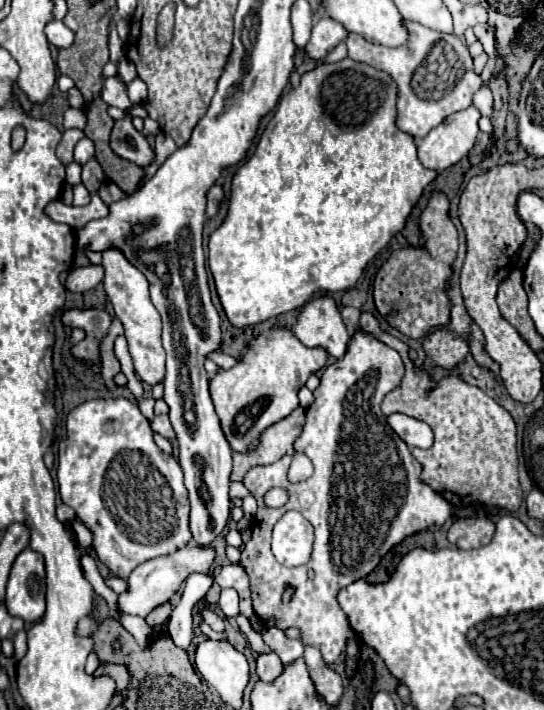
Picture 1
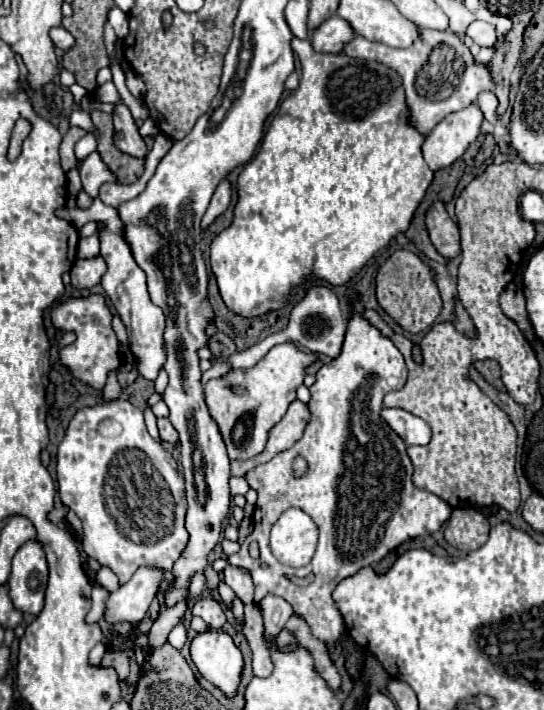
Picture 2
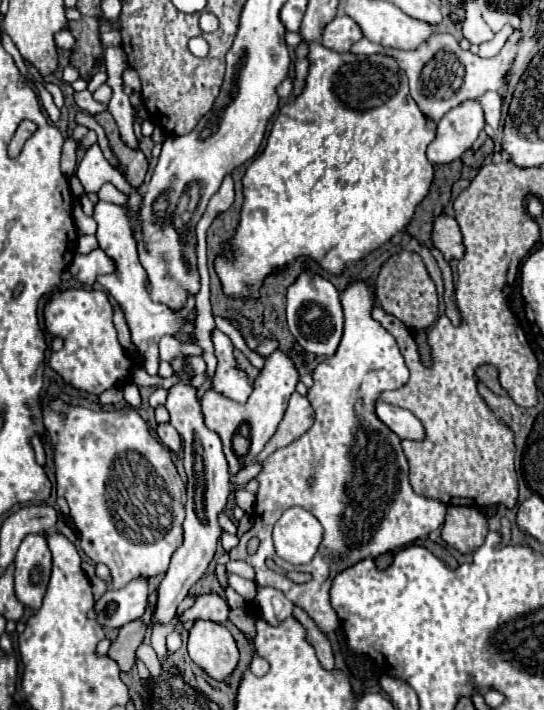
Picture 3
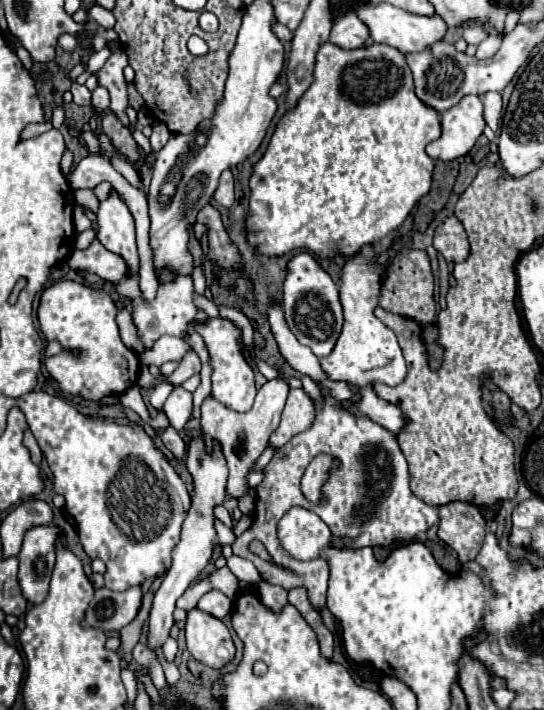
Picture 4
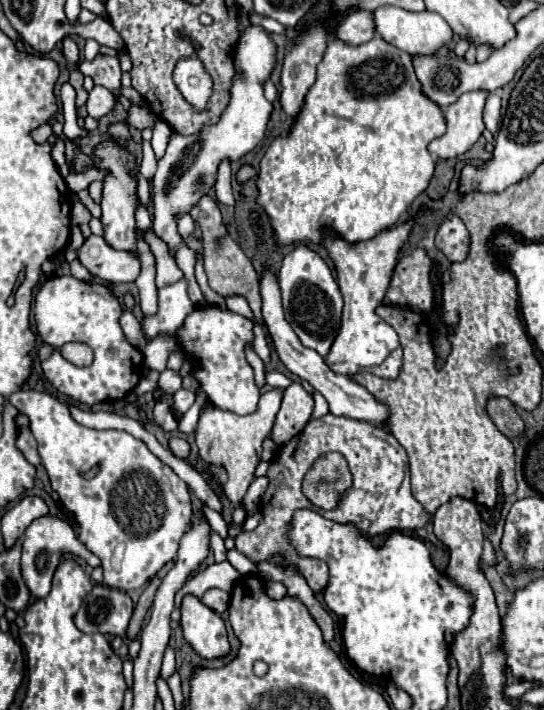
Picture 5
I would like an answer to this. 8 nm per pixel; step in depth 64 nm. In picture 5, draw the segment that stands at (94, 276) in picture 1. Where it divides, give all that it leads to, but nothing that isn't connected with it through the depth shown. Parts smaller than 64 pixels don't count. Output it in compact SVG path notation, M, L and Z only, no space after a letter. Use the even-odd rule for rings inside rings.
M94 234L86 238L78 252L66 252L68 262L74 258L78 258L90 270L90 274L106 282L134 282L140 274L140 256L136 256L136 252L120 252L108 248L108 244L104 244L104 240Z

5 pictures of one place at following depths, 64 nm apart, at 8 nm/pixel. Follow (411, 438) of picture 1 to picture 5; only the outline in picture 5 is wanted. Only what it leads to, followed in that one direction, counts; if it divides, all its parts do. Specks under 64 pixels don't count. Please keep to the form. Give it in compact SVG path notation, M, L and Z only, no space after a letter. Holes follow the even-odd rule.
M262 264L262 278L260 278L260 296L262 296L262 314L264 314L264 322L266 328L274 340L274 348L276 354L280 356L280 360L284 362L284 366L296 374L300 380L306 380L314 390L318 390L330 406L330 412L334 416L348 416L348 418L356 418L356 420L366 420L372 424L382 424L388 418L388 408L380 402L374 400L374 396L360 384L348 380L348 376L340 376L336 372L332 372L328 368L328 364L324 364L324 358L302 346L298 336L294 334L292 326L286 322L284 318L284 310L282 310L282 302L280 302L280 284L278 284L278 276L274 274L274 270L268 264Z

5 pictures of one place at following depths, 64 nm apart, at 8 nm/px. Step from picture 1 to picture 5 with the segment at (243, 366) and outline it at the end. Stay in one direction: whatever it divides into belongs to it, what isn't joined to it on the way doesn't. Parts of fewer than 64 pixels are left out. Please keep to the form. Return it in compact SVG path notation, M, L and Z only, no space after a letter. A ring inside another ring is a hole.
M270 390L260 396L258 410L250 416L238 416L234 412L226 412L226 410L214 408L214 406L208 406L200 414L198 428L196 428L198 454L202 460L208 460L208 464L220 464L226 470L228 480L222 484L222 490L232 504L240 504L248 486L256 480L254 470L260 464L262 440L272 430L274 416L280 408L280 402L282 402L282 390Z

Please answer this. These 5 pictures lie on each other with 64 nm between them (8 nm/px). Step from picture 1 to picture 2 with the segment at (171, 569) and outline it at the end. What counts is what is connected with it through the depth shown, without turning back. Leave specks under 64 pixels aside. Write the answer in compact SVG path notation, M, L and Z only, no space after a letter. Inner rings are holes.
M138 568L130 582L120 586L116 592L110 592L104 608L104 620L108 624L142 620L156 592L164 586L162 576L164 572L160 570Z

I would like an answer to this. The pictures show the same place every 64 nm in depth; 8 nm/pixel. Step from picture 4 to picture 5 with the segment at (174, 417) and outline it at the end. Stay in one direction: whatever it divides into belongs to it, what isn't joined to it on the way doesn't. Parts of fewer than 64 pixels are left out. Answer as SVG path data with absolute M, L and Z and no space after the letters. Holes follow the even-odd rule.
M178 390L178 392L174 392L174 408L180 412L180 414L184 414L192 404L194 404L194 398L196 398L196 394L194 392L190 392L190 390Z

